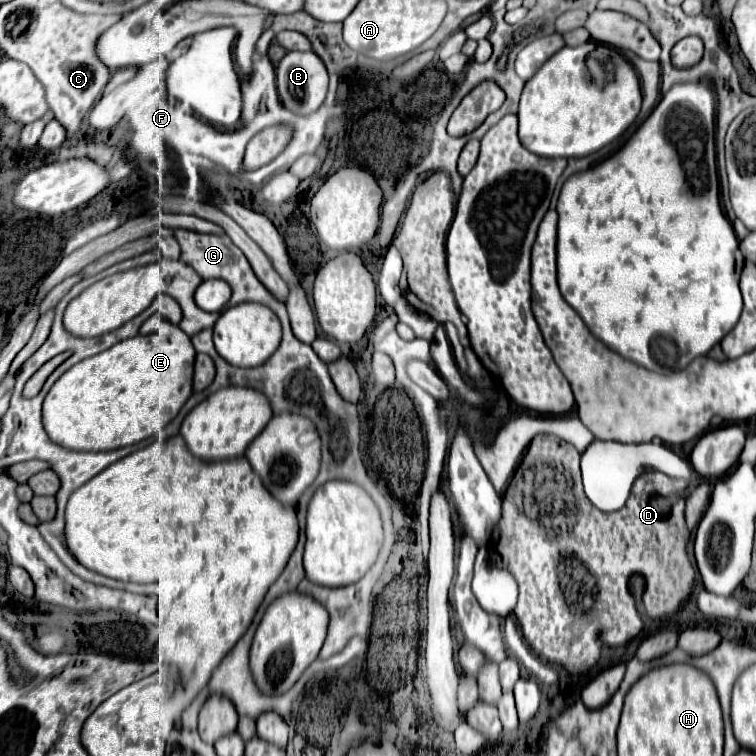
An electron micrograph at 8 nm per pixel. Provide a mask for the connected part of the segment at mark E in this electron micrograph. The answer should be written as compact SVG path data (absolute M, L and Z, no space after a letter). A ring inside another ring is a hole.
M168 324L166 330L126 338L112 348L84 358L82 362L68 368L56 384L50 388L44 400L44 428L52 442L80 452L98 452L98 450L116 450L122 446L136 444L160 432L184 406L192 394L192 372L194 372L196 350L190 342L190 336L180 330L180 326Z

